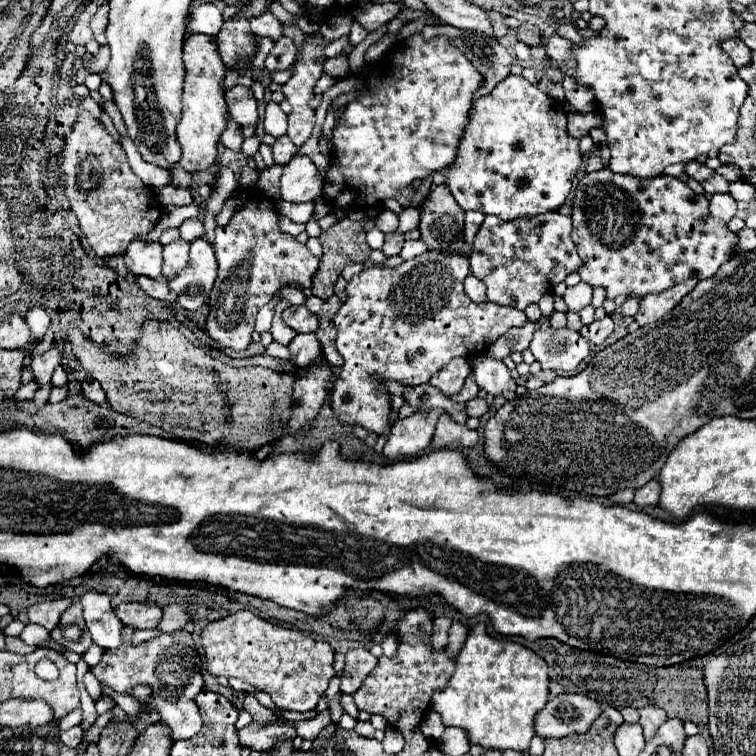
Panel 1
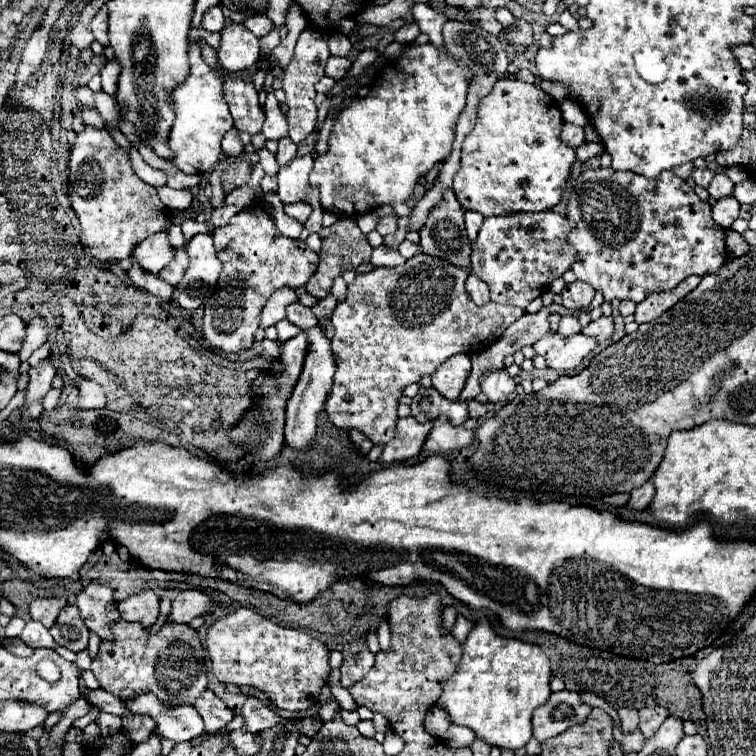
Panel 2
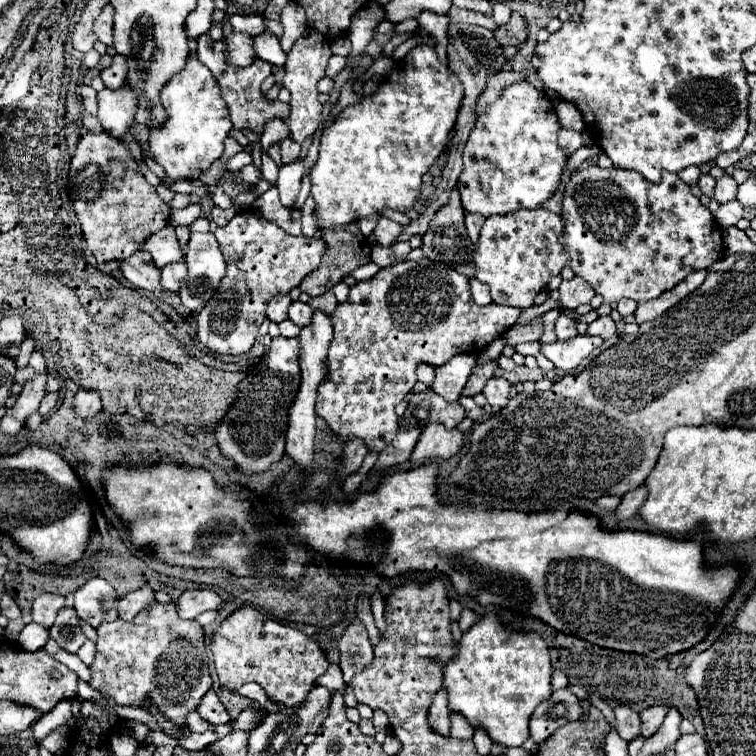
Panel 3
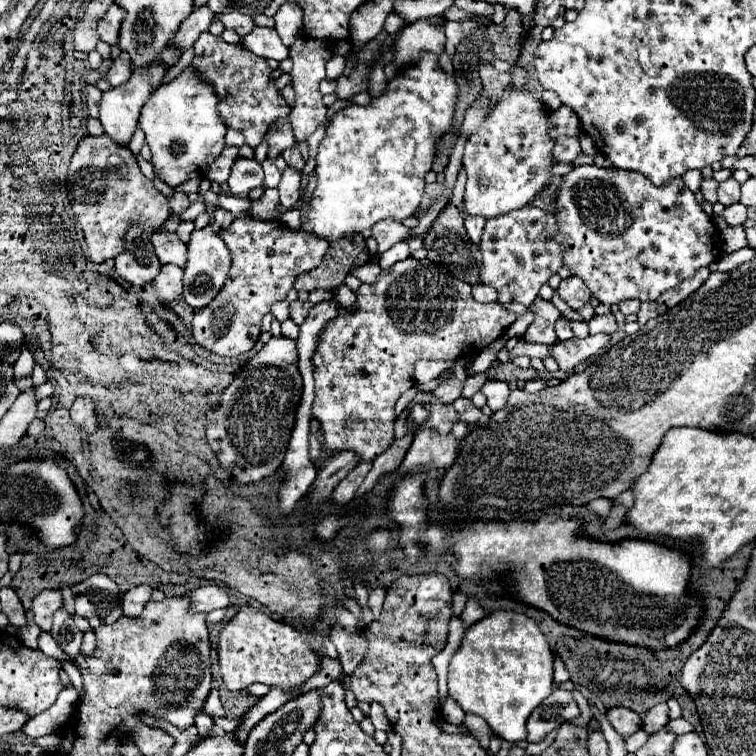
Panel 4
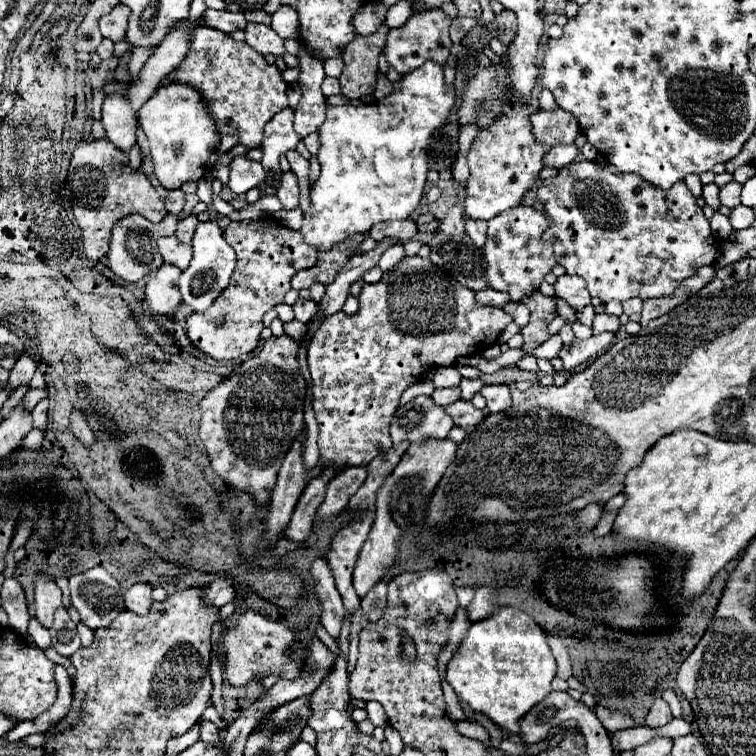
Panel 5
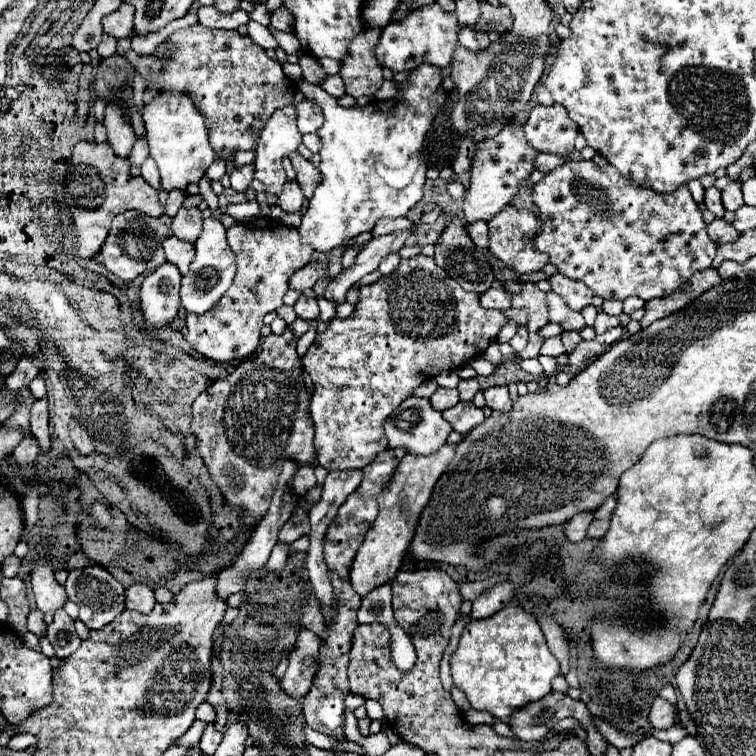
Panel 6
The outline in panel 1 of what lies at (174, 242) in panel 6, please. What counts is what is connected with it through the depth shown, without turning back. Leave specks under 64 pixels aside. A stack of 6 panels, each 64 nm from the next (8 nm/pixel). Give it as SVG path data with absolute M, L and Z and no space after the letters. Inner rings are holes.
M134 240L134 242L130 242L130 246L128 246L128 250L126 250L126 258L130 260L130 272L132 272L134 276L144 274L144 276L148 276L148 278L158 278L158 276L162 274L162 244Z

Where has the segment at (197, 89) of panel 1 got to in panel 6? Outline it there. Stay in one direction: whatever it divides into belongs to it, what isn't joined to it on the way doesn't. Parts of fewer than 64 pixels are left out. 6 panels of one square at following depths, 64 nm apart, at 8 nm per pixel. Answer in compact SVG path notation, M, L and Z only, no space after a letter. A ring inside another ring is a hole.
M164 90L164 94L160 92L144 106L142 118L146 126L150 156L158 164L162 188L166 192L174 188L184 190L188 184L198 182L214 162L216 154L208 142L208 128L204 118L194 106L192 98L184 90Z

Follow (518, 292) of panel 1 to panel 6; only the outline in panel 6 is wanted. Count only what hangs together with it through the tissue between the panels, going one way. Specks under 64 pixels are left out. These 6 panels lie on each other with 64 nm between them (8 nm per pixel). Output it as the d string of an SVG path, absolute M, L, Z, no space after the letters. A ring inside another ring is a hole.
M508 206L506 210L502 210L502 214L496 214L490 222L488 222L488 228L490 228L490 244L488 244L488 250L490 254L502 262L502 272L496 272L496 280L502 284L502 288L510 290L512 294L520 292L524 282L520 280L524 274L532 274L532 272L540 272L548 262L548 254L544 252L538 252L534 248L534 240L536 236L542 232L540 228L540 220L538 216L532 212L532 210L518 210L514 206Z

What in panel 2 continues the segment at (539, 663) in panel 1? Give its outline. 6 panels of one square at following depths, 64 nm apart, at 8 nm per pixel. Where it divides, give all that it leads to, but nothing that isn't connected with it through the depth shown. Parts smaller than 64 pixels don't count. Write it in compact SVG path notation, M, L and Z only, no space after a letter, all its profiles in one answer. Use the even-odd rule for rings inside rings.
M484 618L480 620L468 634L464 646L462 646L462 660L452 674L452 678L446 682L442 696L438 698L436 706L446 710L448 720L452 724L468 726L474 730L476 738L484 740L490 746L498 748L524 748L528 740L532 738L532 712L534 708L542 706L550 696L550 660L536 644L526 644L512 638L502 638L494 632L490 622Z

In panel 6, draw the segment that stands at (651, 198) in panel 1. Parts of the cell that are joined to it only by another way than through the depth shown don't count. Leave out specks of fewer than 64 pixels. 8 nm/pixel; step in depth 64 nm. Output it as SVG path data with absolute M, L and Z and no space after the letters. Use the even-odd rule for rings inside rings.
M570 160L566 166L548 172L534 186L532 200L542 218L542 234L536 242L538 250L550 254L550 264L554 264L564 276L582 280L594 296L604 300L626 300L628 296L650 300L672 294L694 272L710 268L716 256L718 244L710 240L702 212L686 186L678 186L678 190L670 194L658 194L618 174L610 164L596 166L586 160Z

